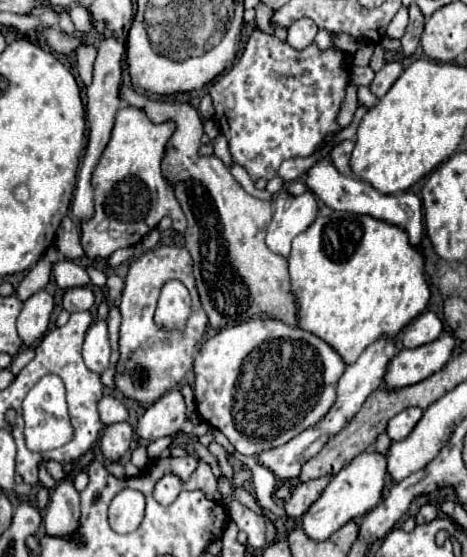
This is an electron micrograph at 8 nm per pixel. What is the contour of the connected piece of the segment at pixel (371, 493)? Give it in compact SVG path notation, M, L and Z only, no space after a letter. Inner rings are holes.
M365 451L359 457L355 457L345 469L341 469L331 483L325 487L321 497L309 507L309 511L303 515L301 529L311 541L327 541L337 529L341 529L347 521L363 517L381 501L381 491L385 485L385 455L375 451Z

